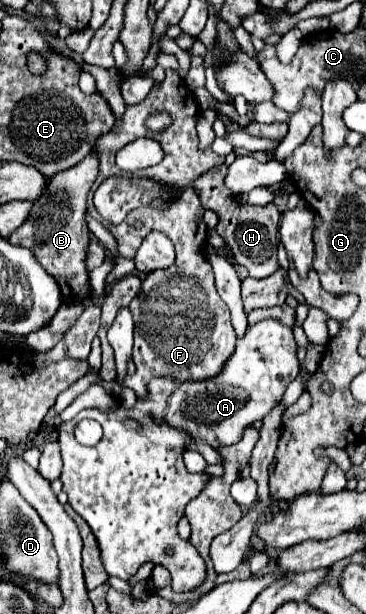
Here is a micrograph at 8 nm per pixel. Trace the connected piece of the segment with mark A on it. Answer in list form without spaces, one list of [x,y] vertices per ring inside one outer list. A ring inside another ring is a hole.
[[[265,319],[259,321],[257,325],[247,327],[245,337],[237,341],[231,361],[227,361],[227,369],[223,369],[219,377],[213,377],[213,381],[175,385],[175,381],[171,381],[169,377],[155,379],[149,385],[147,401],[137,399],[135,407],[131,409],[119,407],[117,411],[111,413],[87,409],[81,411],[75,419],[61,423],[57,443],[61,447],[63,473],[59,479],[63,481],[63,491],[69,495],[69,505],[89,523],[91,531],[95,533],[109,575],[129,581],[135,575],[135,571],[141,567],[141,563],[153,561],[157,565],[165,565],[171,571],[175,591],[189,591],[205,579],[203,559],[199,557],[193,545],[177,535],[177,521],[184,516],[187,501],[191,501],[191,497],[195,497],[195,493],[203,489],[203,481],[207,481],[209,477],[207,473],[201,475],[190,473],[183,465],[181,453],[185,449],[185,437],[195,435],[197,439],[213,445],[215,449],[219,445],[239,441],[239,433],[243,433],[247,425],[251,425],[257,419],[263,419],[279,403],[285,387],[297,377],[297,373],[299,373],[299,359],[297,359],[297,343],[293,339],[293,331],[283,327],[275,319]],[[85,417],[95,419],[103,427],[103,437],[93,447],[85,447],[77,443],[73,435],[75,425]],[[123,417],[137,419],[145,431],[139,435],[123,429],[121,425]],[[167,549],[171,549],[173,553],[167,555]]]

